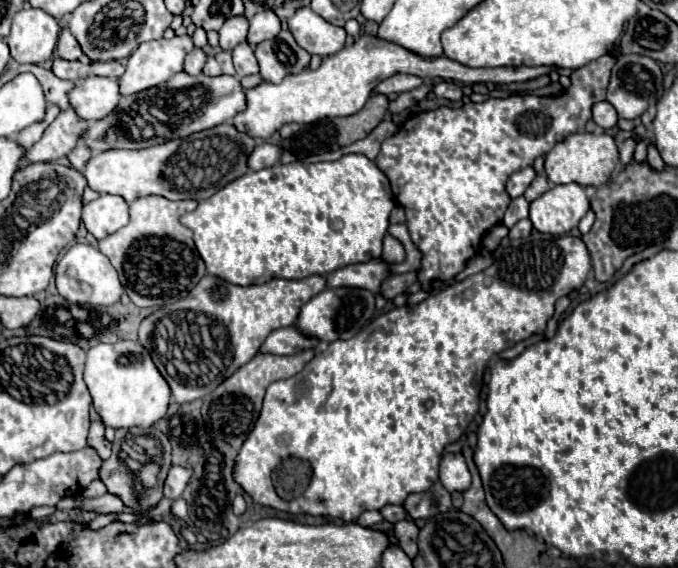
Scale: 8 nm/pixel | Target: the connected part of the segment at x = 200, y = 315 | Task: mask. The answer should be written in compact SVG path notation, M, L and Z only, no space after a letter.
M204 275L184 299L148 315L140 323L138 341L152 355L156 369L172 389L174 401L196 401L248 363L270 331L294 325L300 307L322 289L326 289L322 275L310 275L298 281L272 279L248 287Z

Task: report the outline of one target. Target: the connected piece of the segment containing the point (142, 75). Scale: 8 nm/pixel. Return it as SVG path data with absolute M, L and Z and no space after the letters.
M182 35L182 37L174 37L174 39L156 39L156 41L148 41L138 45L132 55L128 57L126 63L126 71L124 75L118 79L120 83L120 95L132 95L138 91L144 91L148 87L156 87L160 83L166 83L172 75L176 75L178 71L184 69L184 57L194 49L192 37L190 35Z

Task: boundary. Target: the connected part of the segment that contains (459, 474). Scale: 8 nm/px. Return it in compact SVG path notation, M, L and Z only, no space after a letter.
M444 453L440 461L440 481L448 491L464 493L470 487L470 471L462 453Z

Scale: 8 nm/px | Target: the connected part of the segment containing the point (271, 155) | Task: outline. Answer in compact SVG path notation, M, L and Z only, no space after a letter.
M258 143L252 151L252 155L248 157L248 167L252 171L260 171L264 167L272 167L276 165L278 157L280 157L282 149L278 145L270 145L270 143Z

